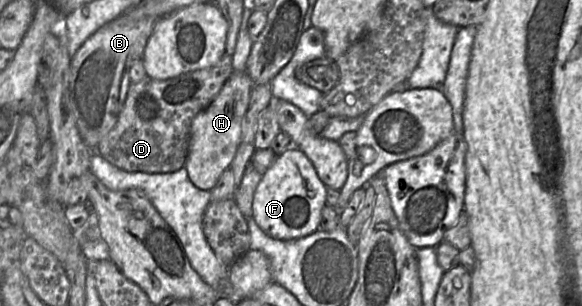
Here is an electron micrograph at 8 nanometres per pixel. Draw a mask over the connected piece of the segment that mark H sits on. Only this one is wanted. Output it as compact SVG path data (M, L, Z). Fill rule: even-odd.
M234 71L213 101L192 121L185 167L193 185L210 191L222 172L230 167L242 135L242 121L250 101L253 83L246 71Z

